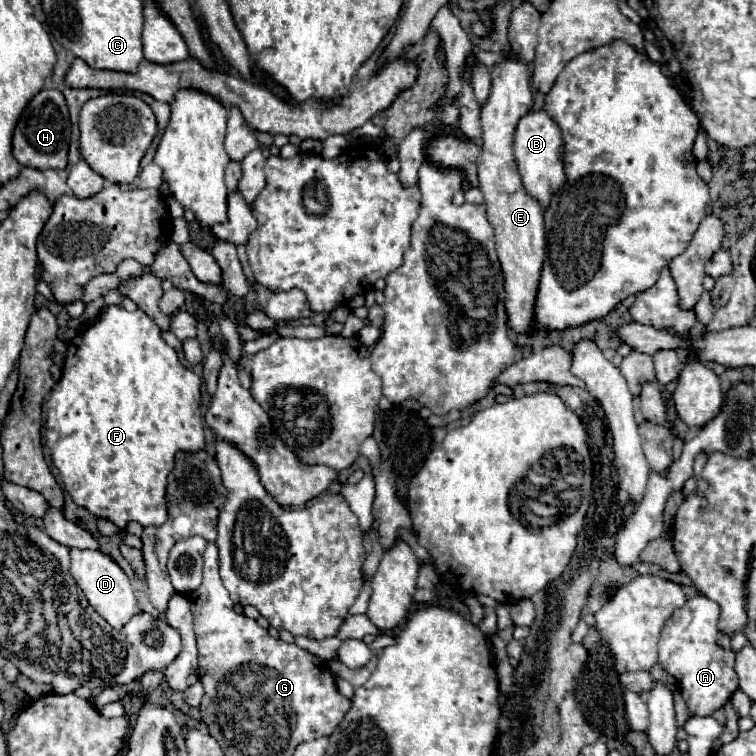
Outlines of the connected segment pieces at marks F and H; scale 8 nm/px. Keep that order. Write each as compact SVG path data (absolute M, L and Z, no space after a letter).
M109 306L103 312L103 316L91 328L87 328L85 332L77 334L73 340L67 342L67 354L65 354L65 364L63 364L61 380L57 382L57 386L51 390L51 394L47 398L45 444L47 444L49 452L51 452L53 464L57 466L57 470L61 474L63 488L69 492L69 496L73 498L73 502L77 506L87 508L91 514L95 514L99 518L111 520L121 530L125 530L125 526L127 526L129 520L135 520L141 526L161 526L167 520L165 486L167 486L167 472L171 472L173 462L175 462L173 460L175 458L175 452L177 450L197 452L199 448L205 448L203 418L201 418L201 380L199 380L199 376L193 370L185 368L179 362L177 352L159 338L159 326L143 310L127 312L125 308Z
M43 88L25 108L21 114L15 134L13 134L13 156L21 166L31 166L37 170L47 168L65 168L67 166L67 150L69 150L69 138L71 124L69 124L69 110L65 104L65 98L55 88Z

